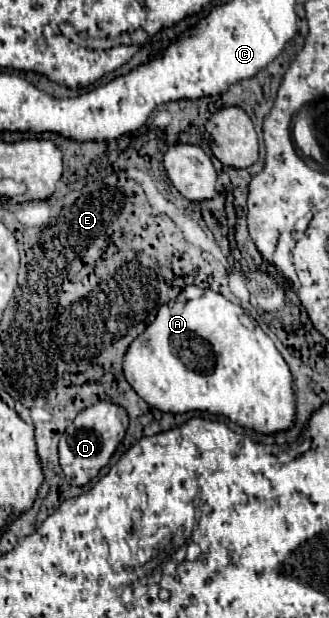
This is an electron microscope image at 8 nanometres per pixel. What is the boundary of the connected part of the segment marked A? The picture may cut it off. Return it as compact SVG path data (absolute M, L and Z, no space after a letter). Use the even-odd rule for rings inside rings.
M187 286L175 300L161 306L155 320L129 346L123 358L123 372L133 390L149 406L161 412L183 414L189 410L201 410L221 414L239 426L253 428L263 434L287 430L295 420L291 372L273 340L241 306L235 306L225 296L209 288Z

